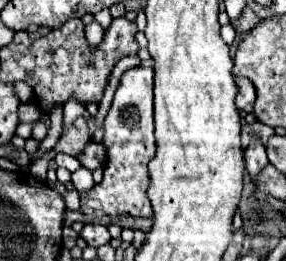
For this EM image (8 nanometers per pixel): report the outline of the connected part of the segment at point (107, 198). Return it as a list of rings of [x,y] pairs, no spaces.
[[[141,64],[123,74],[113,104],[105,116],[103,144],[107,148],[107,164],[105,164],[103,180],[87,196],[81,198],[81,212],[93,218],[121,216],[121,214],[151,218],[153,210],[151,204],[147,204],[147,188],[149,188],[147,162],[155,156],[151,64]]]

